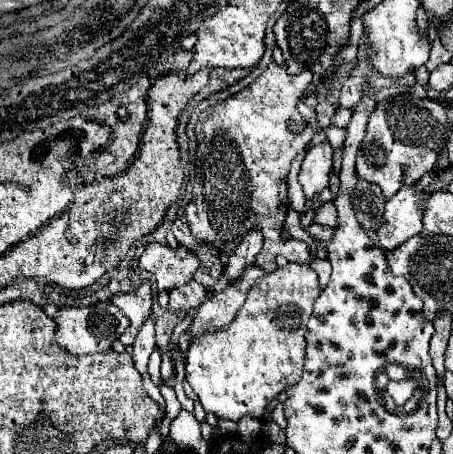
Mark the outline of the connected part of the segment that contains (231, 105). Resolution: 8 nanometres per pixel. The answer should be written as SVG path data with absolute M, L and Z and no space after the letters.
M269 63L269 67L243 91L237 95L231 95L223 101L217 101L213 107L205 109L199 115L199 121L195 125L197 135L197 159L195 159L195 179L193 179L193 195L191 201L185 207L185 215L189 221L189 229L193 237L203 239L205 243L211 243L219 255L231 255L235 251L235 245L245 237L245 233L253 227L259 227L263 231L265 243L263 251L257 255L257 265L275 271L275 257L283 255L287 261L309 265L317 275L321 287L329 283L331 277L331 265L327 259L319 259L315 253L309 251L307 243L283 243L281 231L283 223L289 211L289 199L287 199L287 173L291 159L303 151L303 147L313 139L315 133L293 133L289 129L291 123L301 123L301 115L297 111L297 101L305 95L307 85L311 83L309 71L291 75L287 69L279 63Z

